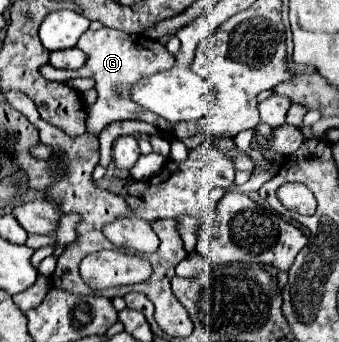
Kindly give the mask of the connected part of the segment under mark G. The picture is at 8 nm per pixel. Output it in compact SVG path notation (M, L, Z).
M102 28L98 32L92 32L92 30L84 32L80 42L78 42L78 48L88 56L88 60L82 68L78 68L78 70L54 70L50 64L46 64L46 66L42 66L42 74L46 76L46 80L60 80L60 82L66 82L66 80L72 80L72 78L78 78L78 76L96 80L98 100L88 110L88 120L86 120L88 132L98 136L102 132L102 128L108 126L114 120L144 120L148 124L154 124L158 130L168 132L174 138L186 138L186 136L194 134L194 130L196 130L194 124L190 124L190 122L172 124L164 118L156 118L154 112L146 112L142 106L134 104L128 96L128 88L136 80L150 76L158 70L168 70L168 68L174 66L174 58L170 56L170 52L160 42L154 42L146 36L126 34L126 32L114 30L114 28Z

